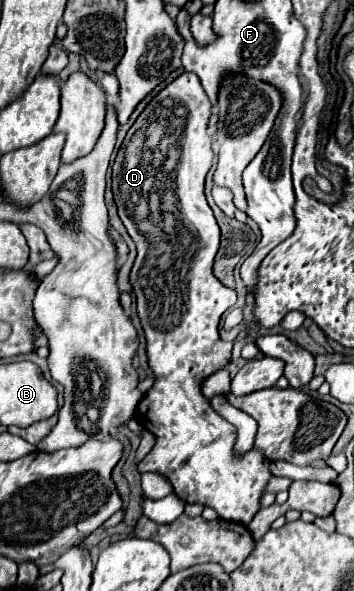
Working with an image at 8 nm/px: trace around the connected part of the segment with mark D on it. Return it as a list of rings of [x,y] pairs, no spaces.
[[[181,73],[173,83],[169,83],[147,107],[145,111],[137,117],[137,121],[133,123],[133,127],[129,129],[119,153],[117,153],[117,159],[113,163],[113,197],[115,197],[115,205],[119,209],[119,217],[123,221],[123,225],[127,227],[127,233],[131,235],[131,239],[135,241],[137,245],[137,259],[135,259],[135,265],[131,269],[131,285],[133,285],[133,291],[135,291],[135,297],[137,297],[137,313],[139,313],[139,319],[141,319],[141,327],[145,331],[145,337],[147,337],[147,355],[149,355],[149,367],[153,369],[155,373],[155,385],[145,393],[143,401],[139,403],[139,409],[137,409],[137,423],[141,423],[141,427],[149,429],[157,441],[153,445],[153,449],[139,461],[137,469],[141,473],[161,473],[163,477],[169,479],[171,487],[173,487],[173,493],[177,493],[177,497],[185,503],[199,503],[199,505],[207,505],[207,507],[213,507],[217,511],[217,515],[225,521],[233,521],[233,523],[243,523],[243,525],[249,525],[253,515],[259,511],[259,505],[261,505],[261,495],[265,493],[265,487],[271,479],[271,473],[269,473],[269,461],[265,459],[265,455],[261,453],[245,453],[245,455],[237,455],[233,453],[233,447],[235,447],[235,439],[237,439],[237,429],[225,421],[221,415],[217,415],[213,411],[213,407],[209,405],[209,399],[203,397],[201,393],[201,381],[205,377],[209,377],[211,373],[215,373],[217,369],[223,369],[229,359],[231,359],[231,345],[233,343],[225,343],[221,341],[219,337],[219,321],[221,321],[221,315],[231,309],[237,301],[237,293],[235,289],[227,289],[215,275],[213,275],[213,261],[215,261],[215,255],[217,255],[217,249],[219,249],[219,225],[213,217],[213,211],[211,207],[207,205],[207,199],[205,199],[205,193],[203,193],[203,185],[205,185],[205,175],[207,171],[211,169],[211,163],[213,163],[213,149],[211,149],[211,137],[207,135],[207,123],[209,123],[209,117],[211,117],[211,103],[209,103],[209,97],[205,95],[205,89],[201,89],[201,81],[197,79],[197,75],[193,73]]]

